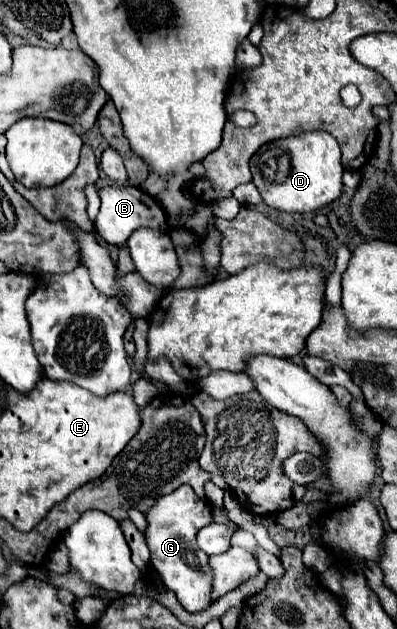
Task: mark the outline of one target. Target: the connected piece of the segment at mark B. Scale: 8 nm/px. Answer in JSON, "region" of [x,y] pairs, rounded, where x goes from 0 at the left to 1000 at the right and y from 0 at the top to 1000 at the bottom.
{"region":[[[262,294],[247,304],[247,310],[257,316],[257,329],[247,335],[247,345],[242,345],[237,358],[242,358],[242,370],[267,386],[312,390],[322,383],[322,377],[332,374],[332,367],[343,367],[353,361],[383,361],[383,364],[423,367],[423,348],[418,348],[413,332],[403,329],[403,323],[383,310],[353,304],[348,297],[332,297],[332,294]]]}

